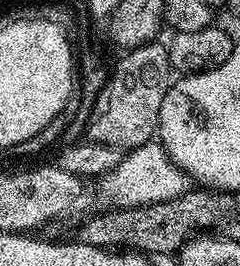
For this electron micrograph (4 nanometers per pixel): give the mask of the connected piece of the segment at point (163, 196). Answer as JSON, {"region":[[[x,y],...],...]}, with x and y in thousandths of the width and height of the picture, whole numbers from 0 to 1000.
{"region":[[[633,523],[513,583],[467,639],[408,669],[404,692],[463,786],[550,786],[738,748],[800,707],[804,684],[771,639],[713,605],[679,541]]]}

